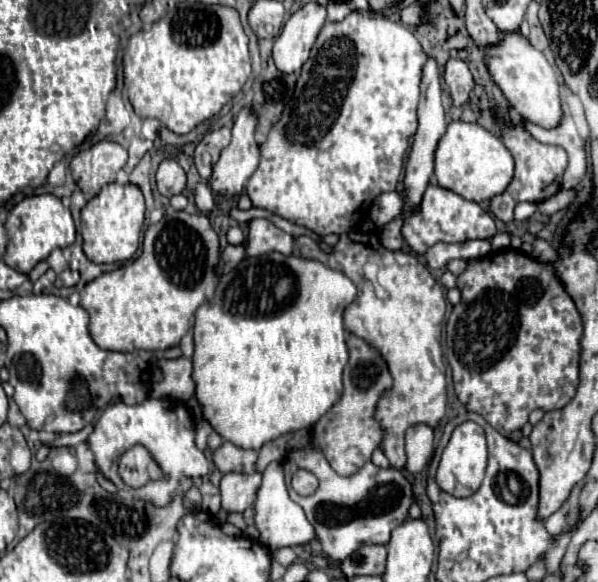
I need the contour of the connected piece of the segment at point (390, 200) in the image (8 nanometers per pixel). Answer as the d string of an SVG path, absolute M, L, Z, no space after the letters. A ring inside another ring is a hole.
M391 191L391 193L381 193L375 201L373 201L373 207L369 211L369 219L377 225L377 227L383 227L385 223L393 221L399 213L401 213L401 207L403 207L403 199L397 191Z

